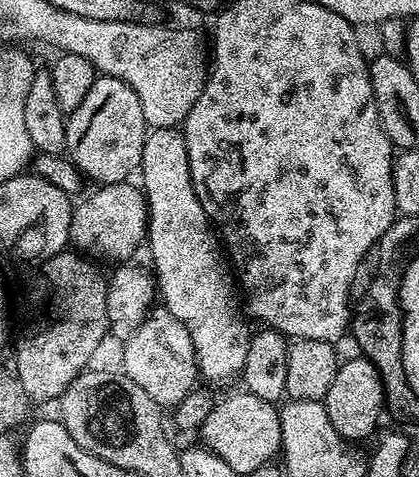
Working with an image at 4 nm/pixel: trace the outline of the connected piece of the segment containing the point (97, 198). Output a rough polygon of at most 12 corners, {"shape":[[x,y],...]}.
{"shape":[[130,181],[74,207],[70,243],[125,262],[148,233],[148,201]]}

